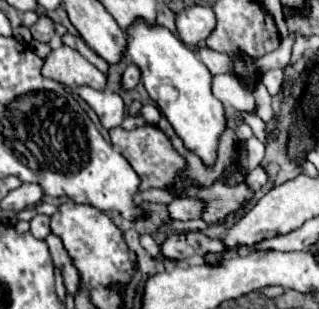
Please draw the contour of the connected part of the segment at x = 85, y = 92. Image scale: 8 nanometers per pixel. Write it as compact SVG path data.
M90 86L78 88L78 94L98 114L98 118L100 118L100 122L106 130L116 128L116 126L122 124L122 120L124 120L124 102L118 94L108 92L108 90L98 92L98 90L92 90Z

